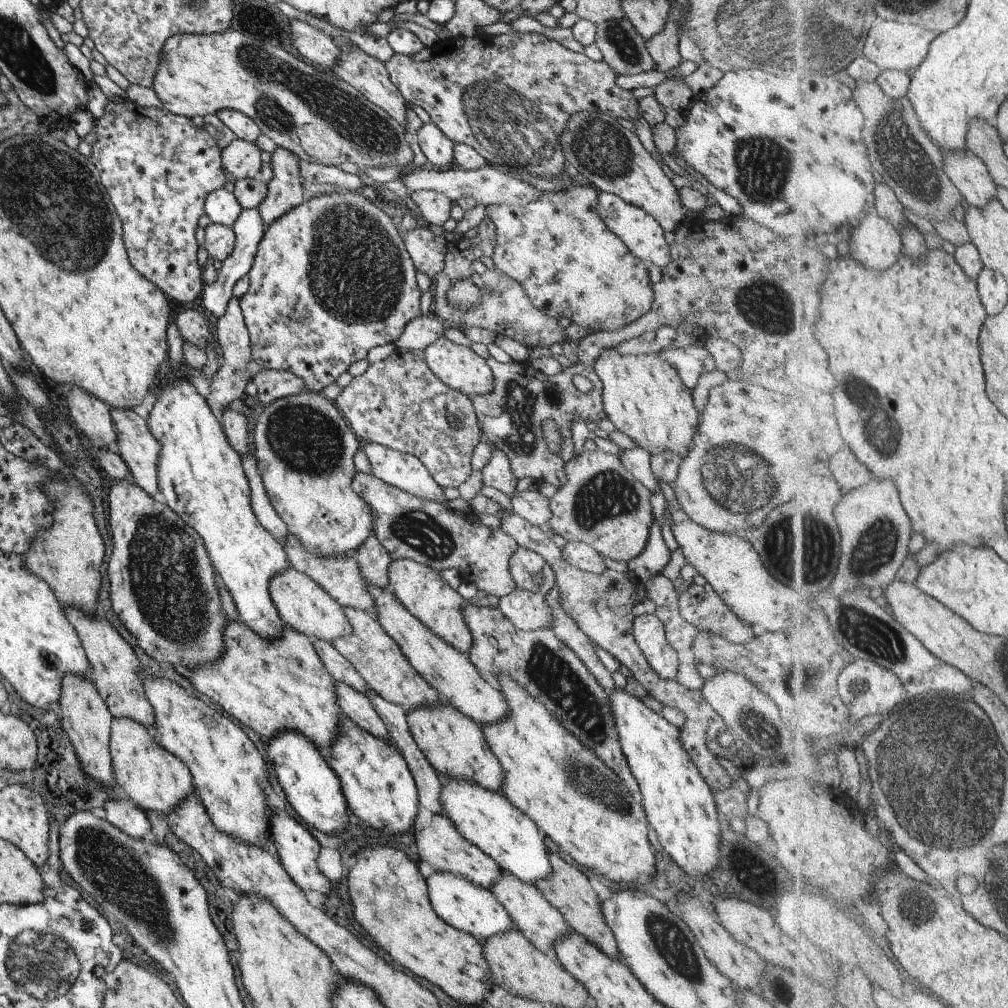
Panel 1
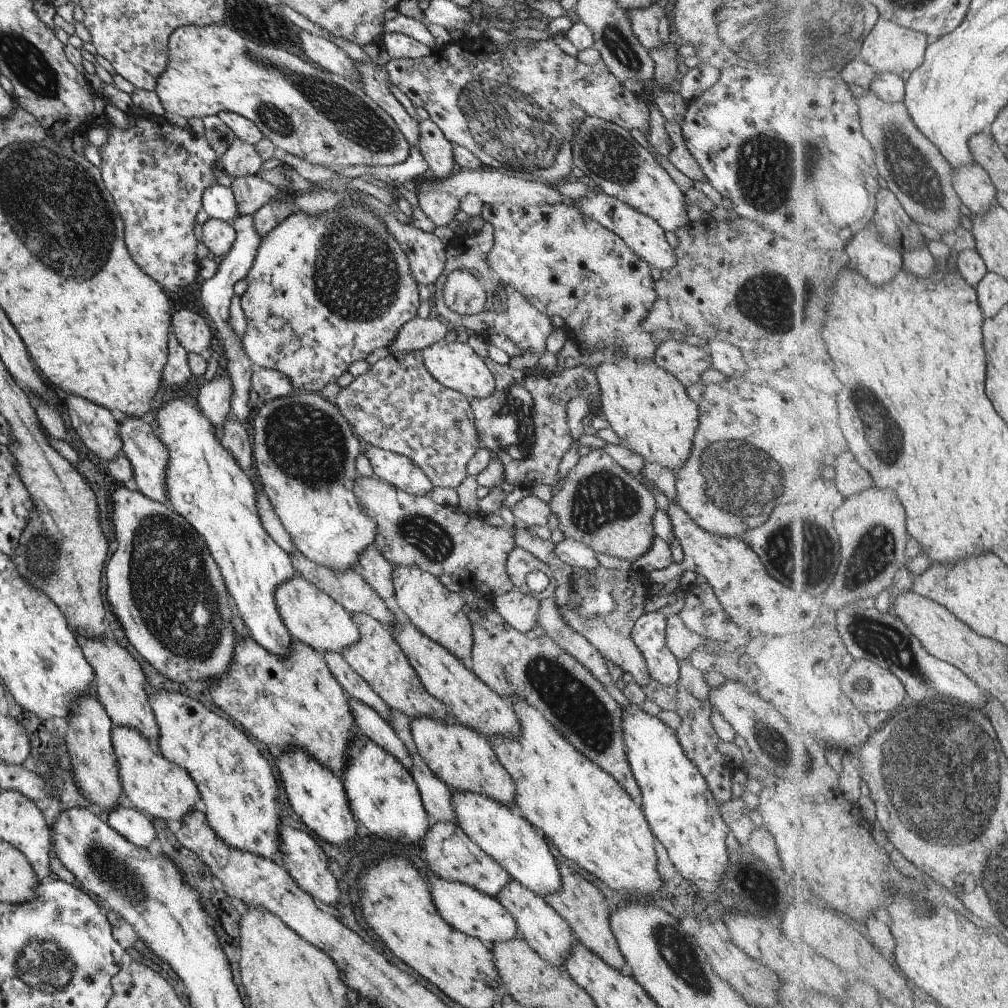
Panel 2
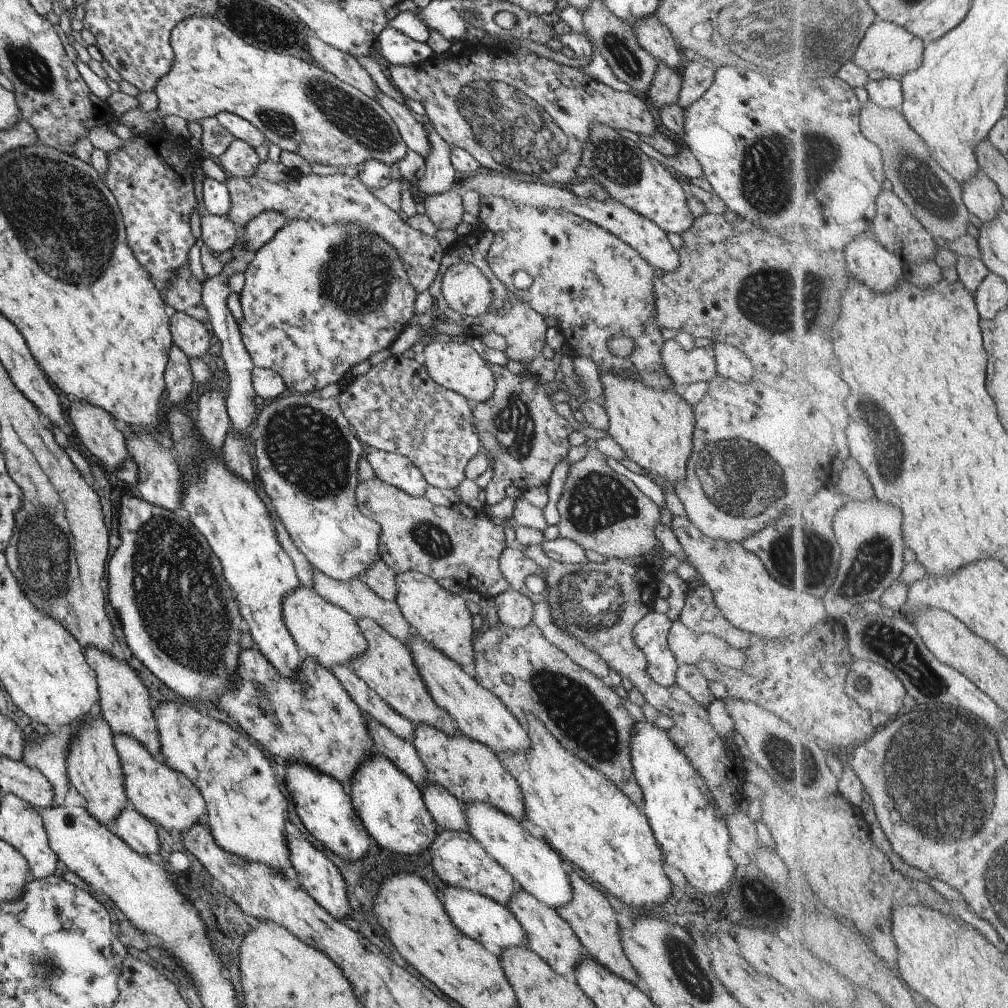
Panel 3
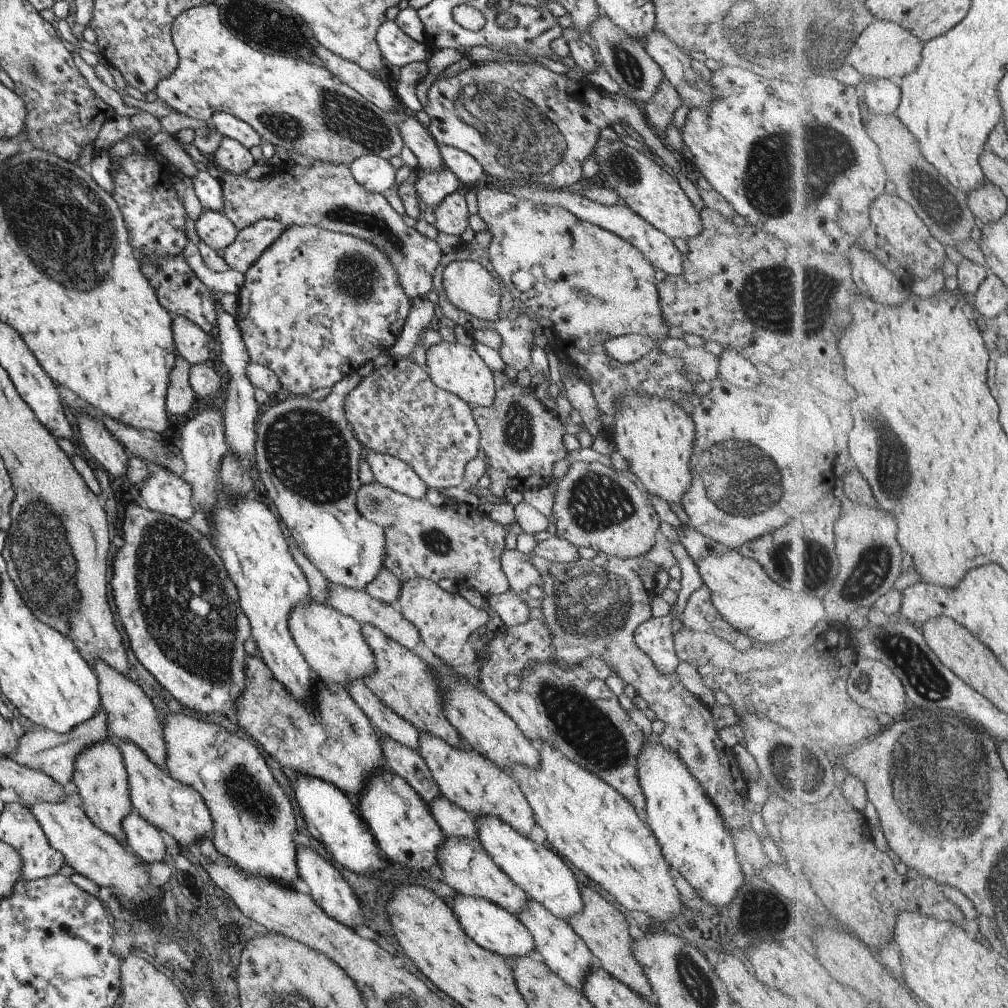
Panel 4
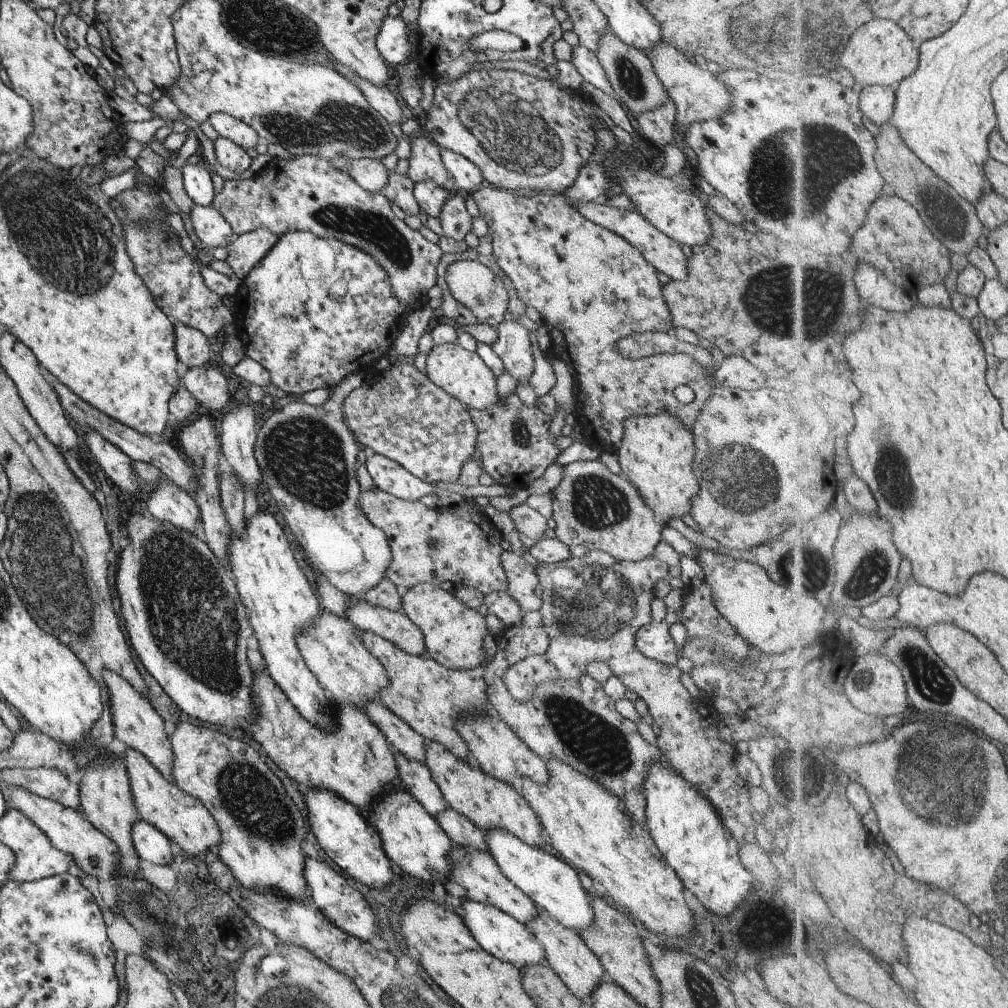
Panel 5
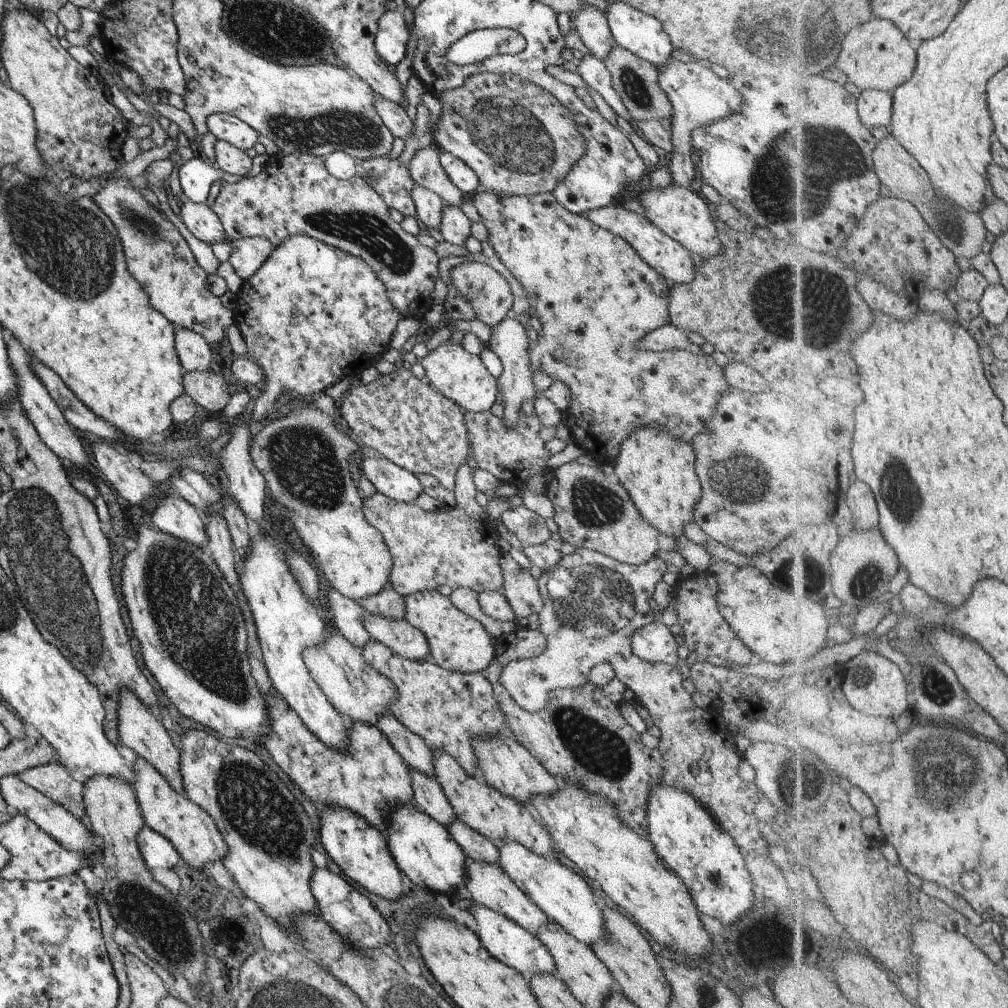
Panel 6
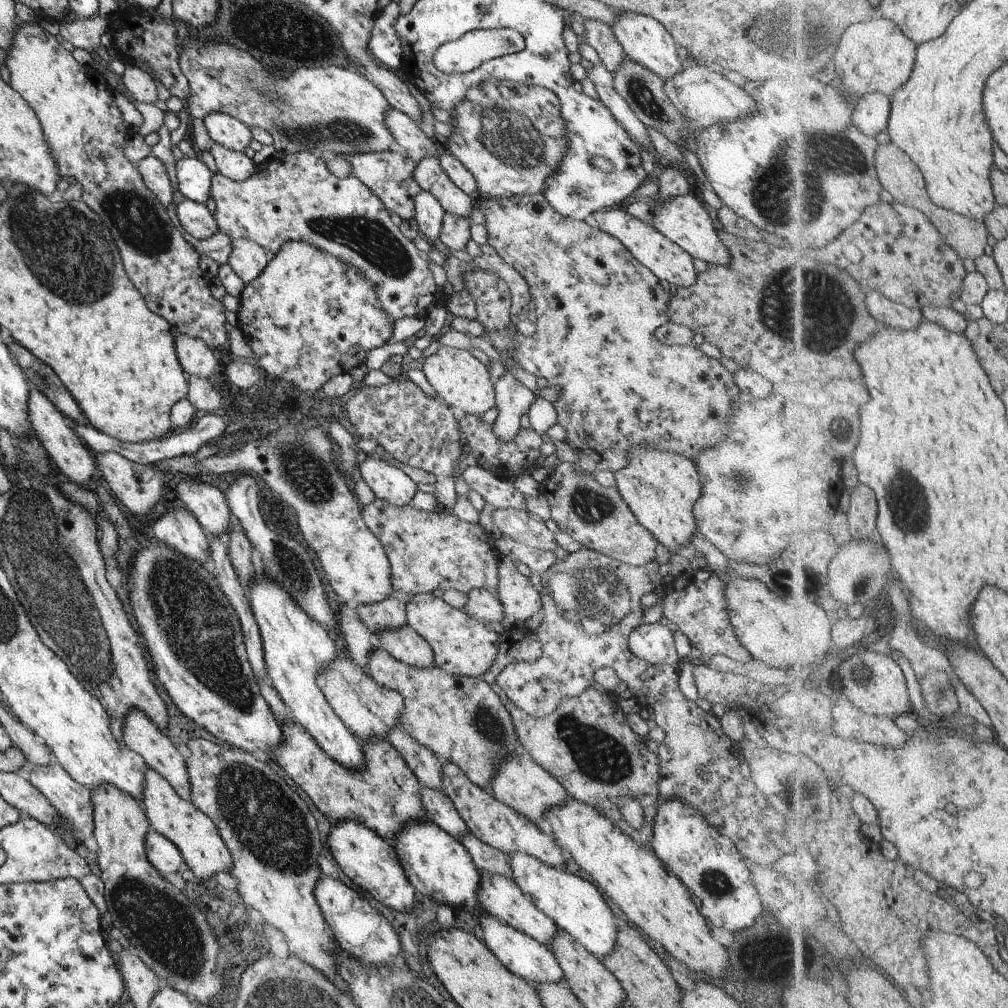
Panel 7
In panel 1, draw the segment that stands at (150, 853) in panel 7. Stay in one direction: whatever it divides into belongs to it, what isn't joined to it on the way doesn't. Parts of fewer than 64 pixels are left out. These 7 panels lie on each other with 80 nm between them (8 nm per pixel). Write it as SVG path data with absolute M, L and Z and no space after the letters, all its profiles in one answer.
M107 799L98 813L109 824L116 826L130 837L143 839L143 835L149 830L146 813L136 806L127 806L127 804L111 802L110 799Z

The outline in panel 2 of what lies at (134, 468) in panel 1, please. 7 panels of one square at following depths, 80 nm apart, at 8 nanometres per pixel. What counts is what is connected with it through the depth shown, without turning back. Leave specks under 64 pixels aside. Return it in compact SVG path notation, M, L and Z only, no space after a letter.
M119 415L118 418L118 435L122 442L120 452L130 462L136 489L143 496L165 504L164 470L166 460L168 459L165 445L155 437L150 425L143 422L139 417Z

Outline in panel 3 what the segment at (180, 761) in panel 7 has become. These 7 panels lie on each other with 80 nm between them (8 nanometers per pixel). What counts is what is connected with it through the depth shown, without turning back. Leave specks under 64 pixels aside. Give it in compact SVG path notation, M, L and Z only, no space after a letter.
M85 647L83 654L89 668L95 673L100 714L109 725L112 734L132 736L149 751L149 754L159 758L159 735L153 711L149 706L149 692L137 677L135 670L111 653L95 647Z

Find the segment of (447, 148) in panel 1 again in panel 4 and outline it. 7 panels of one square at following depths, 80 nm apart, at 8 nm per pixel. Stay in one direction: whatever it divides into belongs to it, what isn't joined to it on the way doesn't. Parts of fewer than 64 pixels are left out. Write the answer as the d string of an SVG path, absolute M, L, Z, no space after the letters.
M441 168L439 172L429 172L429 174L418 176L414 180L414 186L416 196L429 211L439 206L439 202L449 194L460 190L459 182L446 168Z

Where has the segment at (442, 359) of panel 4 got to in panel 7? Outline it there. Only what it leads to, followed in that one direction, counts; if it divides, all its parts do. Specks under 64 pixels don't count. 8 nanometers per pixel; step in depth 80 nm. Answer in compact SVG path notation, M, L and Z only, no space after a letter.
M440 346L434 354L422 358L421 371L433 387L435 396L447 403L458 414L482 415L494 406L494 388L489 381L486 366L477 361L468 350Z

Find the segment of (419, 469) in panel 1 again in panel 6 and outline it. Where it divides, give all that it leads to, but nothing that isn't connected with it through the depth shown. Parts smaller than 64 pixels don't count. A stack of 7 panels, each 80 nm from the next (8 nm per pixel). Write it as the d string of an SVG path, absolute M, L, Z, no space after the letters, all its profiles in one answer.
M365 457L359 467L377 493L396 501L411 503L419 496L423 488L413 475L412 469L393 464L385 457Z

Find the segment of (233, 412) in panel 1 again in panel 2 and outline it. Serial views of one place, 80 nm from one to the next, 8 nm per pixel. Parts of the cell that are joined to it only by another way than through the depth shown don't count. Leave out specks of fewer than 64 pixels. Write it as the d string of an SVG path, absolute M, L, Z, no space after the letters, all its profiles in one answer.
M227 416L219 430L221 446L226 448L237 461L237 464L244 470L251 469L252 447L247 438L246 426L243 422Z

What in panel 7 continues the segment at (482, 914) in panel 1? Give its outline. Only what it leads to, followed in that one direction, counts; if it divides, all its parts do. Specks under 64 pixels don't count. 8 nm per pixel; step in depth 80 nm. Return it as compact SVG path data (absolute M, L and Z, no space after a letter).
M480 915L476 920L482 928L483 944L493 953L493 956L515 976L520 976L533 986L539 983L563 983L563 973L547 946L537 942L521 931L502 923L497 917Z

